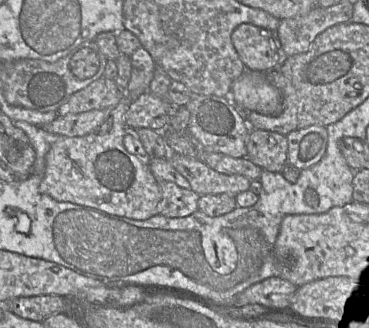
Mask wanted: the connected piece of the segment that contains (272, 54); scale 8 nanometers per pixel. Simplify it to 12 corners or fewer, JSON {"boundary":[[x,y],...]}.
{"boundary":[[238,25],[231,42],[246,70],[287,59],[276,32]]}

